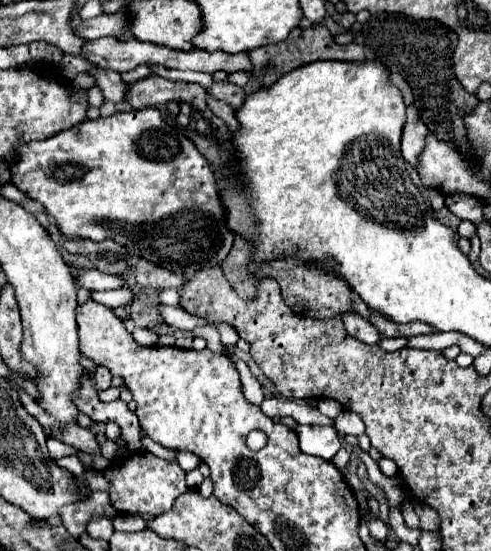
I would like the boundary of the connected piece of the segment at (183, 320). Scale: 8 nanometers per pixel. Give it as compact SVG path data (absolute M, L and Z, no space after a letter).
M162 305L160 311L162 311L162 315L164 315L164 321L170 323L172 327L176 327L176 329L192 331L194 327L206 327L206 325L212 325L208 319L198 317L198 315L192 315L192 313L188 313L188 311L184 311L184 309L174 309L174 307Z

